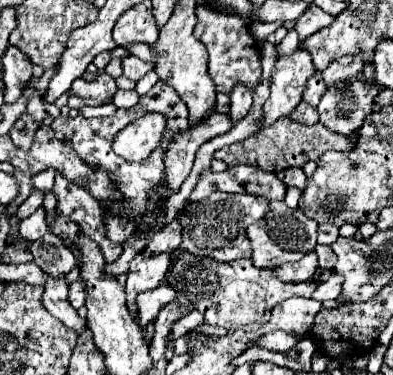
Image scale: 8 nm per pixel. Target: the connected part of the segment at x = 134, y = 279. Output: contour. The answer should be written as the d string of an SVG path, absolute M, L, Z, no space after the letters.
M161 253L161 255L153 255L153 257L137 255L131 261L125 293L127 293L127 309L131 311L131 315L135 315L137 323L139 323L139 315L137 315L135 299L139 293L161 285L161 281L165 279L165 273L169 269L169 259L171 259L171 255Z

